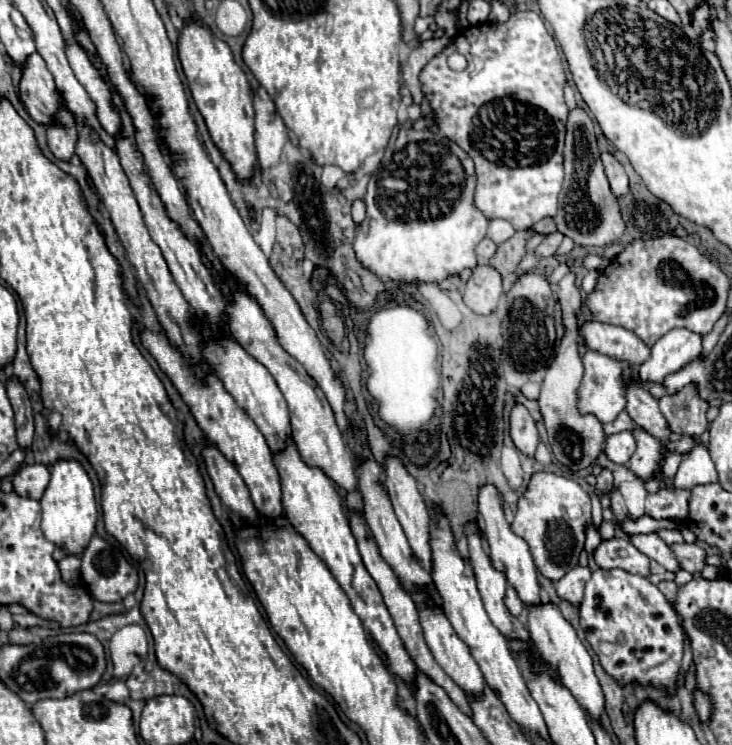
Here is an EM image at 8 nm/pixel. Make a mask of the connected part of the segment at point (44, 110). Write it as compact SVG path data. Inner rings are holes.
M39 54L29 56L29 64L23 68L19 94L23 106L37 124L49 126L55 122L55 116L61 110L61 96L55 88L51 72L45 66L45 60Z

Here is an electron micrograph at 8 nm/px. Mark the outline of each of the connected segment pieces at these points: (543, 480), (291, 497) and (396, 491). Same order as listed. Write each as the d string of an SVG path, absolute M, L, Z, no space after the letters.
M535 472L519 498L513 518L513 532L517 532L517 536L529 544L539 572L557 582L569 568L579 564L587 524L591 524L589 494L573 478L557 476L553 472Z
M291 438L285 440L283 450L273 452L273 464L275 464L279 478L281 478L285 516L289 518L293 528L309 542L311 550L327 564L327 568L331 570L331 574L335 576L335 580L339 582L339 586L343 588L347 598L351 600L351 606L353 606L355 614L361 618L365 630L369 632L369 638L373 642L377 642L381 646L381 650L387 654L389 668L397 676L401 676L407 684L413 684L415 662L407 654L407 650L393 626L393 620L383 604L383 598L381 598L381 592L379 592L375 580L369 576L369 572L365 572L363 560L359 556L355 538L349 530L349 522L347 522L347 516L343 514L343 506L341 506L341 500L335 492L333 482L327 478L327 474L321 468L309 466L303 462L303 458Z
M387 454L385 456L385 462L383 462L383 474L385 474L385 488L389 492L389 498L393 502L393 510L397 514L397 520L409 540L409 546L413 550L413 554L419 558L421 566L431 572L431 548L429 548L429 524L431 524L431 518L429 518L429 510L425 506L425 500L417 488L417 480L407 472L405 464L393 456L393 454Z

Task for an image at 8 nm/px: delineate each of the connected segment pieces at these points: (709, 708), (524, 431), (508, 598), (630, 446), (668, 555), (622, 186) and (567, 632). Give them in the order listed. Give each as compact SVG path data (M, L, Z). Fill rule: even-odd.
M695 688L693 690L693 704L695 704L695 710L697 710L697 716L701 722L709 724L711 720L711 714L713 714L713 702L711 702L711 696L707 692L703 692L701 688Z
M515 404L509 416L509 424L511 424L511 438L515 442L515 446L523 452L533 456L535 448L537 448L537 428L535 428L535 420L531 418L529 410L521 404Z
M509 586L507 588L507 594L505 594L505 606L507 606L507 610L513 614L513 616L519 616L521 612L523 612L523 602L521 602L521 598L519 598L519 594L517 594L517 590L513 588L513 586Z
M619 432L619 434L607 436L605 440L605 452L609 460L613 460L615 464L627 464L635 448L637 448L637 442L631 432Z
M635 534L629 538L633 542L633 546L643 552L645 556L649 556L651 560L659 562L665 570L669 572L677 572L681 570L681 564L675 556L675 552L671 550L669 544L665 544L657 534Z
M603 152L603 154L601 154L601 160L603 160L605 174L607 174L607 178L609 178L609 184L611 184L613 194L615 194L615 196L625 196L625 194L629 194L629 178L627 178L625 168L623 168L609 152Z
M553 602L547 604L535 604L535 606L527 606L527 628L531 634L533 644L537 644L537 652L541 652L541 656L545 656L545 660L549 660L549 664L553 664L553 672L557 672L557 680L561 680L561 684L565 684L575 700L581 704L581 708L585 708L595 720L601 720L601 712L603 712L603 692L599 686L599 680L593 672L593 660L587 654L583 642L579 640L577 632L573 630L573 626L563 618L559 606L555 606Z

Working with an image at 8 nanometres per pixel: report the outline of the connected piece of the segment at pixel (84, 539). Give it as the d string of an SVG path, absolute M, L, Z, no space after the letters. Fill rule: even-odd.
M59 458L51 466L51 480L43 492L41 506L43 506L41 530L43 530L45 538L51 540L53 544L65 548L67 554L81 554L95 532L97 508L95 508L93 484L77 460Z

